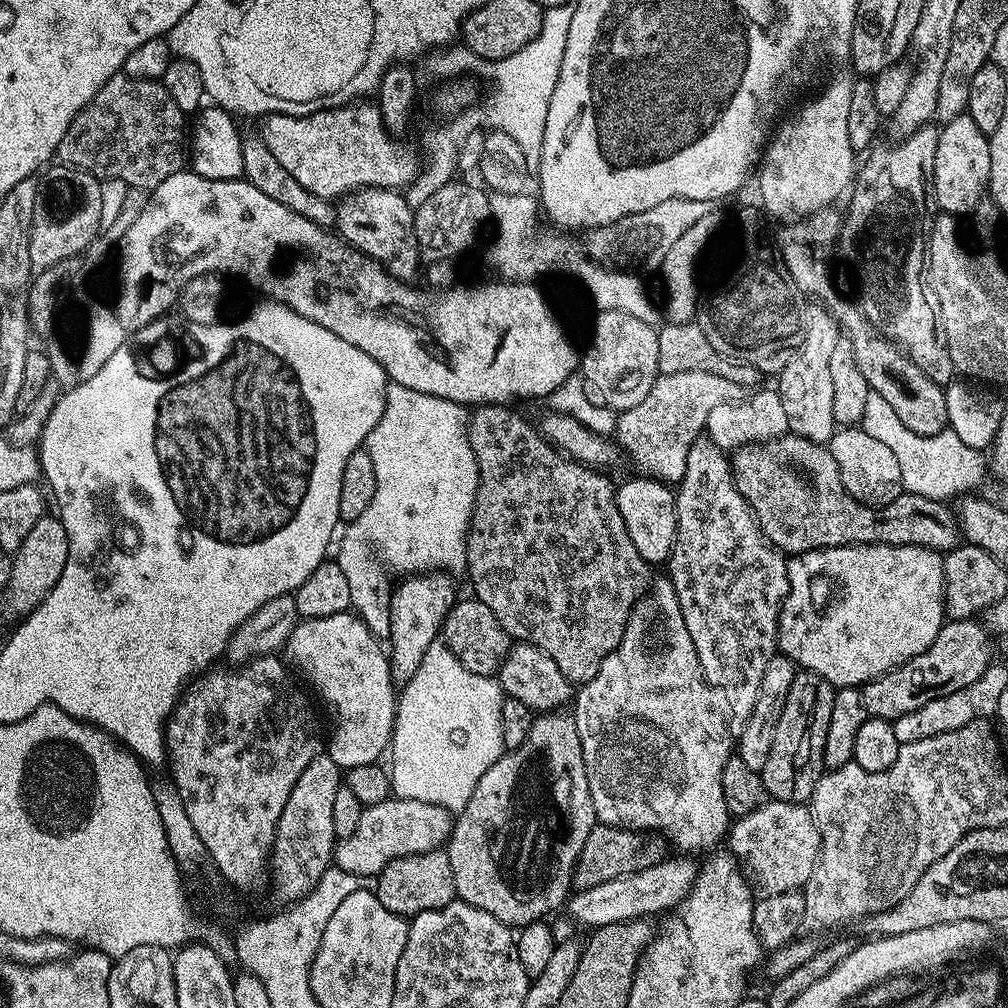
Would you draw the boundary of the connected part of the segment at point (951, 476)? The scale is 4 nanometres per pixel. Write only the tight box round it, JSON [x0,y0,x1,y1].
[862,391,986,501]

